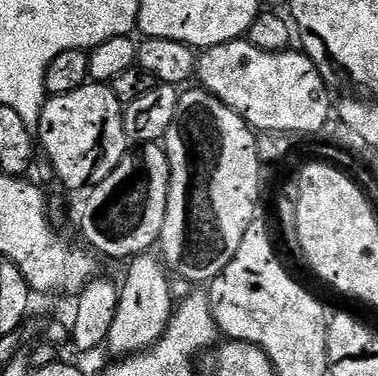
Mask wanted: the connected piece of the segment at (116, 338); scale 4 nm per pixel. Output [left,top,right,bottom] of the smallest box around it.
[105,253,173,356]

